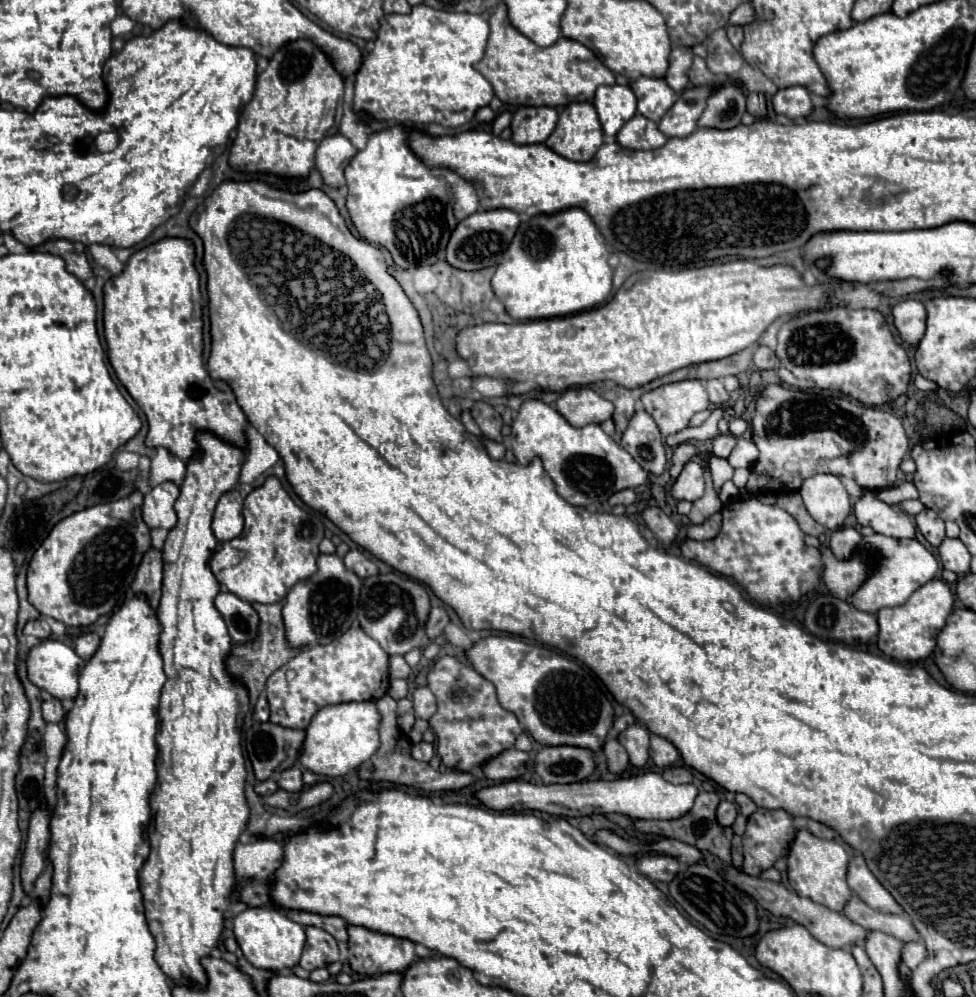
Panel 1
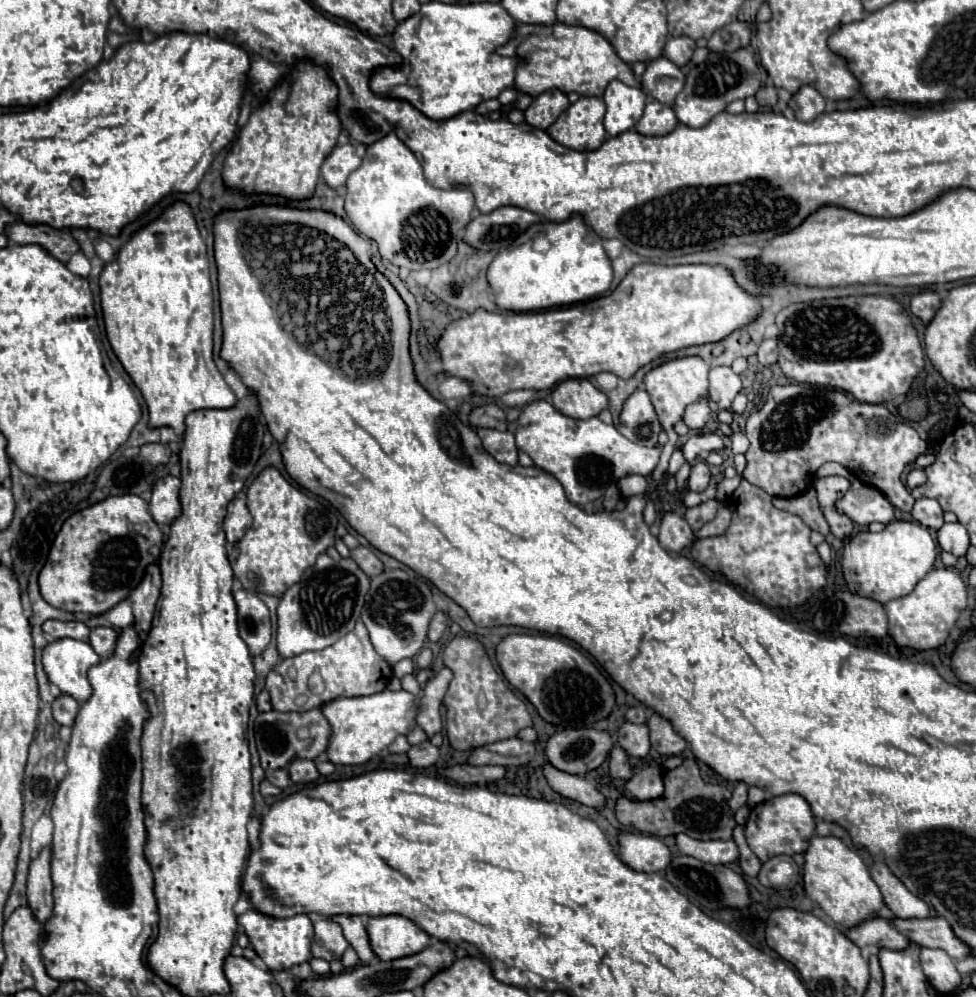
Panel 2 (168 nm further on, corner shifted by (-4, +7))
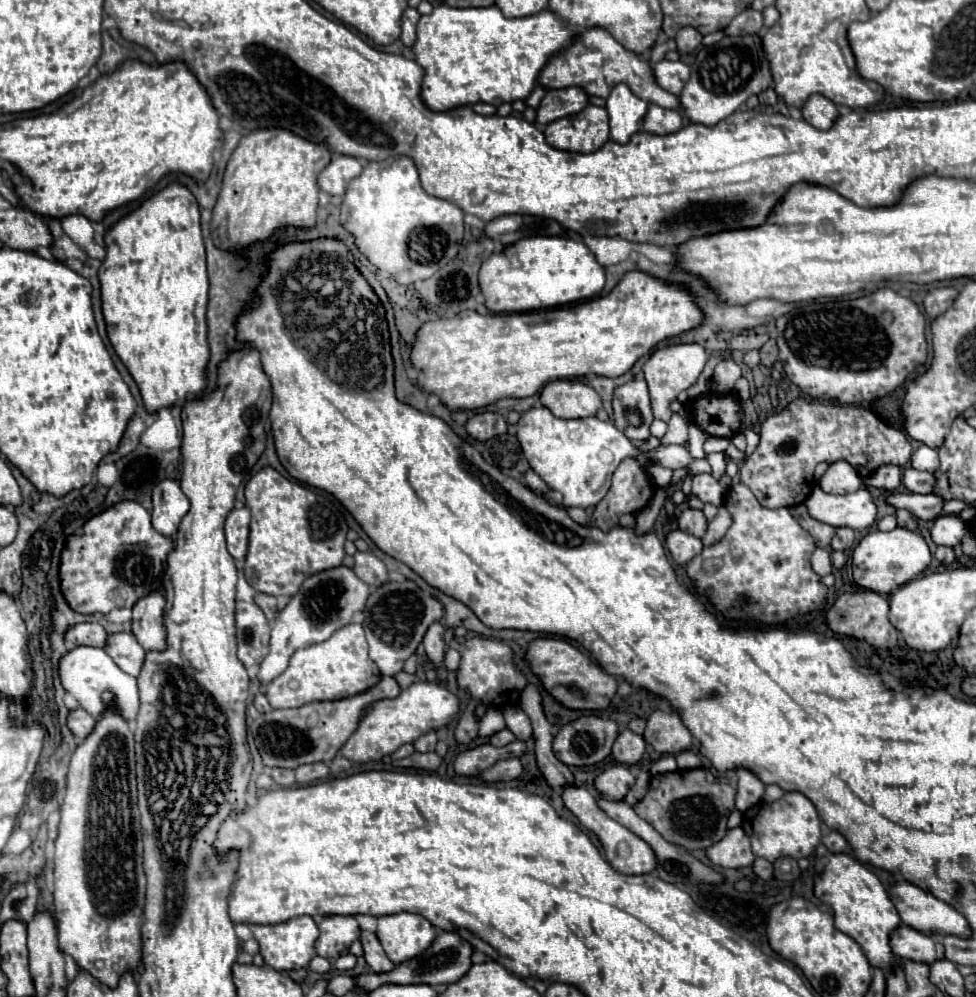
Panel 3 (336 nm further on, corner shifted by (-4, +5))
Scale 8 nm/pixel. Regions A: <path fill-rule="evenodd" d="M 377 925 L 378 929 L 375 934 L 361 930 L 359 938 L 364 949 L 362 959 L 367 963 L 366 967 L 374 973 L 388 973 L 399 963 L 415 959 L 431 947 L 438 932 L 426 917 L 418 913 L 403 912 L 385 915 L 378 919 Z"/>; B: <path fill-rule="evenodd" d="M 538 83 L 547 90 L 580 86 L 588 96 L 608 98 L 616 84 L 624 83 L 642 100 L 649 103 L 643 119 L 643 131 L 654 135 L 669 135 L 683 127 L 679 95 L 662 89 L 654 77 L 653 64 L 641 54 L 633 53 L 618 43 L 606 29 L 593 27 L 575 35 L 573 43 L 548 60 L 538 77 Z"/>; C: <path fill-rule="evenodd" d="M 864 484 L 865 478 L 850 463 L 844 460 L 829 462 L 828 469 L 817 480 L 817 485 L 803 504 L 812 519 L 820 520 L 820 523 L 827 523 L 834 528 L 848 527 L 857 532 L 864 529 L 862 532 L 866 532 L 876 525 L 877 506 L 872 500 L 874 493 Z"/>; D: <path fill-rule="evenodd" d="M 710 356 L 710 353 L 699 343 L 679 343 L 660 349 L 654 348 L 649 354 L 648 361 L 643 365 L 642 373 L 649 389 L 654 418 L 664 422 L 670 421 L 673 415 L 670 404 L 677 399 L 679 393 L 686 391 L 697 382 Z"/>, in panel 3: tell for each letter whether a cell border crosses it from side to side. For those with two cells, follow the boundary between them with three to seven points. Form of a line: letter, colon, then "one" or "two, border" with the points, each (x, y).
A: two, border (375, 933), (383, 951), (395, 965)
B: two, border (649, 104), (652, 103), (679, 110)
C: two, border (817, 485), (826, 492), (833, 493), (849, 493), (864, 485)
D: one

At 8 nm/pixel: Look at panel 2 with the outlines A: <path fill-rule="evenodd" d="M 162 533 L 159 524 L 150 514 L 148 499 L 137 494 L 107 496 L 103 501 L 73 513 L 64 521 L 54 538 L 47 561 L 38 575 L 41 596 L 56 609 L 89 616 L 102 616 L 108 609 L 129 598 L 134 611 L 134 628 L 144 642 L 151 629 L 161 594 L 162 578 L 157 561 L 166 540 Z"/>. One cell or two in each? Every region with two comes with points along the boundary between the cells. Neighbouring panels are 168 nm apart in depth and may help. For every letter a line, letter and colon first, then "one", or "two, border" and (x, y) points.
A: two, border (156, 562), (151, 562), (146, 567), (139, 583), (128, 594), (129, 597)

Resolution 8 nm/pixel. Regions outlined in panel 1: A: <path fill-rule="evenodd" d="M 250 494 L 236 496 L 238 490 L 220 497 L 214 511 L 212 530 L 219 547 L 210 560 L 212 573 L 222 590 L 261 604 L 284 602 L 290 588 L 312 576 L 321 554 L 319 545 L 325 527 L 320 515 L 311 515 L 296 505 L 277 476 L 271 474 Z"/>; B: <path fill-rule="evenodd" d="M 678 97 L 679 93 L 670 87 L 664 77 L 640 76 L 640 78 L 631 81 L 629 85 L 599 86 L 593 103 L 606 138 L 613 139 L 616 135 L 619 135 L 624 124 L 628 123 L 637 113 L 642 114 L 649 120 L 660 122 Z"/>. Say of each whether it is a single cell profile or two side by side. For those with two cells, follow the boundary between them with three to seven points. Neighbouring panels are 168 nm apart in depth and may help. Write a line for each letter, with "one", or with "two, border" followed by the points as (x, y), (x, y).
A: two, border (242, 498), (241, 515), (244, 523), (241, 532), (236, 537), (219, 543)
B: two, border (629, 85), (636, 98), (637, 112)

